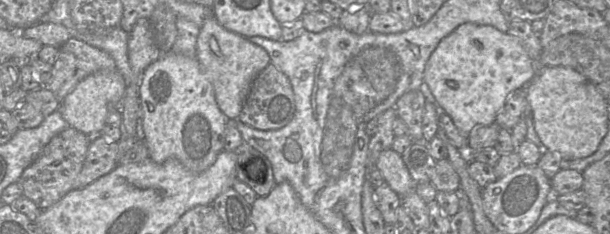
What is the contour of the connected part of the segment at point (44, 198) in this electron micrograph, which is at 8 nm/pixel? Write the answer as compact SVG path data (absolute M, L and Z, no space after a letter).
M71 127L54 136L17 181L22 187L23 196L32 200L41 210L45 210L62 199L69 191L77 189L77 178L89 145L90 138Z

